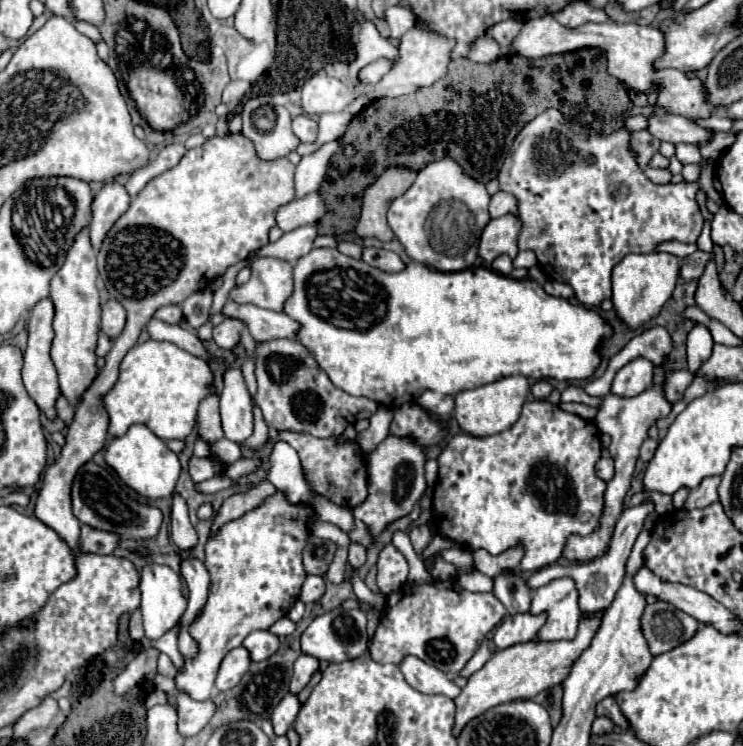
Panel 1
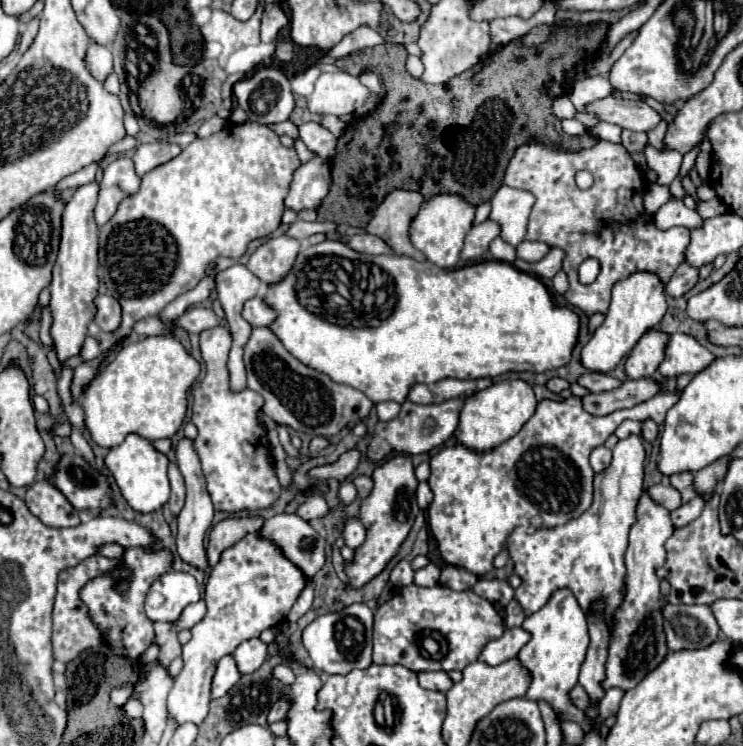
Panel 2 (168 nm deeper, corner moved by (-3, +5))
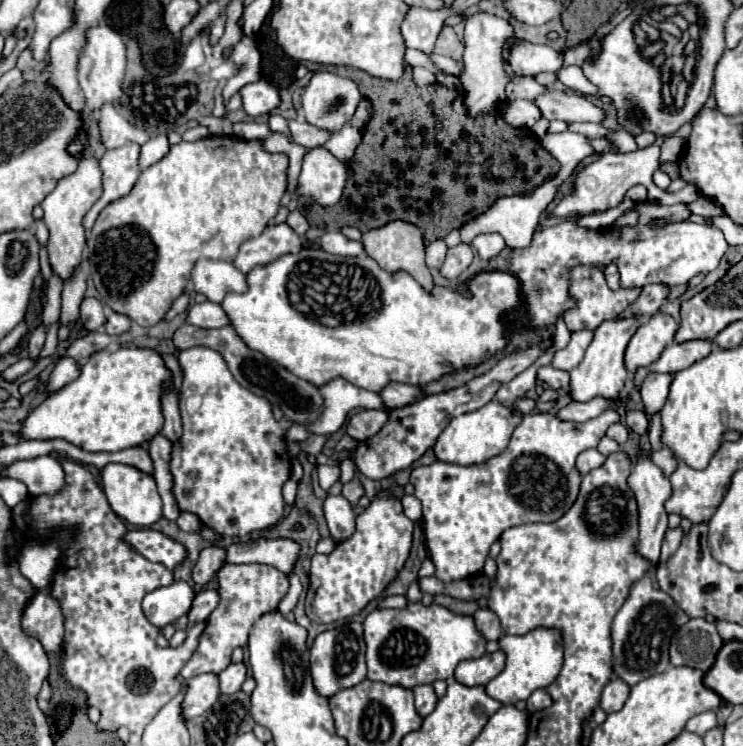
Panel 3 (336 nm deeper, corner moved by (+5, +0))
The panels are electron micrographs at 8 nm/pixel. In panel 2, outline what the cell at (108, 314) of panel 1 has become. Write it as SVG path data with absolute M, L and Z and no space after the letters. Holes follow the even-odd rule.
M98 295L96 297L98 313L94 317L94 323L102 331L116 331L122 321L122 307L112 295Z

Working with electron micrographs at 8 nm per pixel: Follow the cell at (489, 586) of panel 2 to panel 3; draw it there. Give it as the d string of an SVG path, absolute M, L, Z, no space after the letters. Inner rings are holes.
M482 608L482 610L476 610L476 614L472 616L474 618L474 624L478 628L478 632L490 642L490 640L498 640L502 636L502 630L500 630L500 620L496 618L496 614L492 614L488 608Z

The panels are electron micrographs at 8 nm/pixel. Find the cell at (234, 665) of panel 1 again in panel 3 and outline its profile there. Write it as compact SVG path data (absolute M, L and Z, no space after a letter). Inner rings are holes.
M200 674L184 682L186 684L186 692L182 700L182 720L184 722L212 708L212 704L220 696L220 692L216 690L216 682L218 682L216 674Z

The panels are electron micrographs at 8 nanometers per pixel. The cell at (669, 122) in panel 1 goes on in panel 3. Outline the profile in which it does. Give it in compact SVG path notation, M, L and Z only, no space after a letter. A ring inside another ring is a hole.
M552 88L532 100L532 104L538 106L542 112L542 118L546 120L564 120L564 122L600 122L602 120L602 108L594 106L582 96L566 94L562 88Z

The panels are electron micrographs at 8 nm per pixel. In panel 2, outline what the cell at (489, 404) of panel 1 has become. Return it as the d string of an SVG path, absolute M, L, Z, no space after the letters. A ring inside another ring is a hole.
M522 379L494 381L490 387L466 397L464 407L460 411L460 423L454 435L460 443L476 451L488 451L504 443L508 437L516 435L522 429L522 425L532 417L534 409L536 409L536 397L526 381Z

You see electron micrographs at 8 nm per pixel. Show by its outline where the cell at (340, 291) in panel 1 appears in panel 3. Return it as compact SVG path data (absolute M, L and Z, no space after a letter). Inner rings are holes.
M304 248L300 250L298 254L286 254L286 256L280 256L278 260L270 262L270 264L264 264L264 266L256 266L254 270L248 272L246 276L248 280L248 290L242 292L242 294L236 294L236 292L228 292L224 296L224 300L220 302L220 306L224 308L228 320L230 320L230 326L236 330L236 334L242 338L242 342L250 348L250 350L256 350L260 354L264 354L268 360L280 364L282 368L290 370L294 376L298 378L304 378L308 382L314 382L316 386L322 386L324 382L328 382L328 378L336 378L336 376L342 376L344 380L348 380L350 384L358 386L358 388L364 388L364 390L370 390L370 392L376 392L380 390L380 386L386 386L388 382L402 382L402 384L428 384L436 378L440 378L442 374L448 374L456 368L464 368L464 366L476 366L480 364L482 360L490 358L494 352L502 350L508 342L506 342L506 322L502 320L502 316L512 310L512 306L516 306L516 278L512 278L512 274L504 274L504 272L480 272L476 274L472 280L470 280L470 298L466 298L464 294L458 294L458 292L452 292L452 290L446 290L446 288L440 288L440 286L434 286L432 294L428 294L412 276L404 274L404 272L396 272L396 274L388 274L386 270L382 270L380 266L376 266L376 262L372 258L368 258L366 254L360 254L360 256L350 256L350 258L344 258L344 256L334 256L334 254L324 254L324 250L320 248ZM332 284L338 284L340 286L340 294L336 296L336 302L332 306L326 304L326 294L328 294L328 288Z

